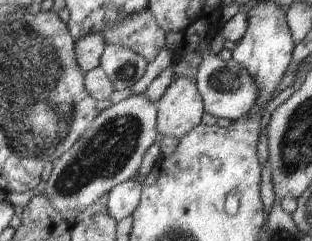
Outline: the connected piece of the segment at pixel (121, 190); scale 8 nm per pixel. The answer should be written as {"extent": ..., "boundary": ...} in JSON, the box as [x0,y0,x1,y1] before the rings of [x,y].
{"extent":[107,179,142,223],"boundary":[[[129,179],[114,186],[109,192],[107,210],[118,223],[132,215],[141,200],[142,183]]]}

